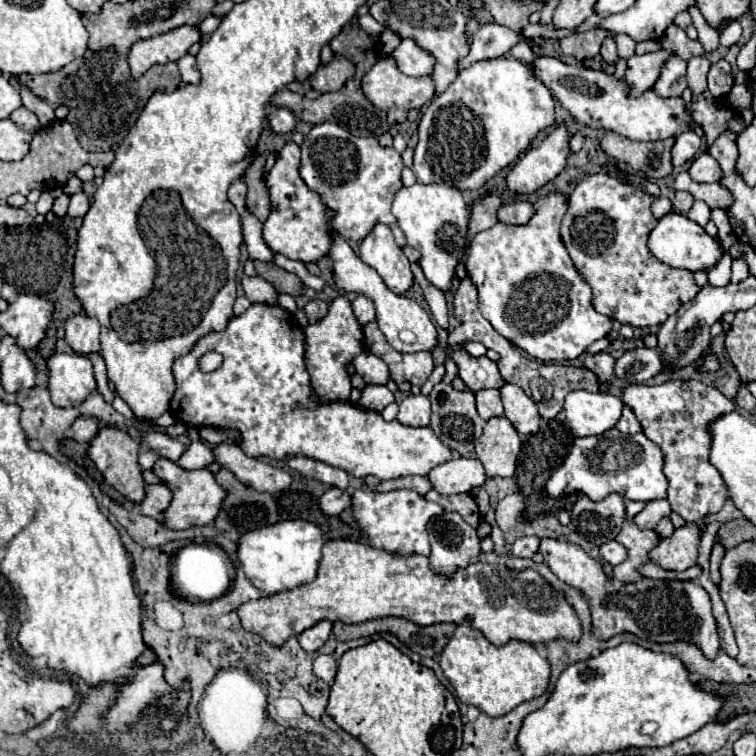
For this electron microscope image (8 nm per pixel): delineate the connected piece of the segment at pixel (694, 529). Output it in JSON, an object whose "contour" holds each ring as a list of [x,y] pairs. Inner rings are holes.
{"contour":[[[694,522],[686,524],[674,530],[670,538],[662,538],[660,544],[650,552],[650,558],[654,558],[654,562],[666,570],[682,572],[686,568],[696,566],[700,540],[702,540],[702,526]]]}

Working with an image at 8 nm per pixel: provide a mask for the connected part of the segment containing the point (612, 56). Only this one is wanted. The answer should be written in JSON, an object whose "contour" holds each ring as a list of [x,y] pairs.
{"contour":[[[606,36],[604,42],[602,42],[602,48],[600,48],[600,54],[606,62],[616,62],[618,60],[618,54],[616,54],[616,44],[612,40],[612,36]]]}

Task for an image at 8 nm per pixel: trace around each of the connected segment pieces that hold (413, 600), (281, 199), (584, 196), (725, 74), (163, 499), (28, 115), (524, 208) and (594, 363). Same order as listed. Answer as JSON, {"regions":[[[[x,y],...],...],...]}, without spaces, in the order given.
{"regions":[[[[328,540],[322,548],[322,562],[314,582],[268,598],[250,600],[238,608],[238,616],[246,630],[260,634],[274,646],[302,634],[320,620],[360,624],[386,616],[406,618],[418,626],[440,622],[474,626],[496,646],[504,646],[510,640],[548,644],[556,638],[568,642],[582,638],[582,624],[576,610],[536,570],[514,572],[504,564],[472,562],[446,576],[434,572],[420,554],[404,556],[354,540]]],[[[288,142],[280,152],[278,160],[266,176],[266,184],[272,198],[272,214],[264,222],[264,242],[272,252],[280,252],[292,260],[300,262],[320,262],[328,256],[334,242],[334,210],[330,210],[322,198],[306,186],[300,178],[300,146]]],[[[598,172],[586,176],[574,188],[574,192],[568,198],[568,212],[560,226],[562,242],[570,258],[574,260],[574,266],[592,288],[594,294],[592,302],[596,312],[610,316],[612,320],[618,320],[622,324],[630,324],[638,328],[664,324],[670,314],[674,314],[682,304],[690,302],[700,290],[694,284],[694,274],[658,262],[648,250],[650,230],[658,224],[650,206],[652,206],[652,196],[646,190],[622,182],[618,176],[612,176],[608,172]]],[[[718,60],[716,64],[712,64],[712,68],[708,72],[710,94],[714,98],[724,98],[732,86],[734,86],[734,76],[732,76],[730,64],[726,60]]],[[[156,484],[156,486],[146,486],[146,498],[140,504],[140,510],[144,516],[150,518],[162,518],[164,510],[170,506],[172,502],[172,490],[164,484]]],[[[20,106],[18,110],[14,110],[14,112],[10,114],[10,120],[12,120],[12,122],[16,122],[18,126],[22,126],[24,130],[32,132],[32,134],[40,130],[40,122],[38,122],[38,116],[36,116],[34,112],[30,112],[28,108],[24,108],[24,106]]],[[[512,200],[498,208],[498,220],[506,224],[528,222],[530,214],[534,214],[534,210],[532,210],[532,204],[526,200]]],[[[600,352],[600,354],[588,354],[584,360],[584,366],[590,368],[600,382],[606,382],[614,376],[614,366],[616,366],[616,358],[608,352]]]]}

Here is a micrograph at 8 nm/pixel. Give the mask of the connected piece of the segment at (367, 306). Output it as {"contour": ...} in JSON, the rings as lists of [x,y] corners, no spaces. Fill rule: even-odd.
{"contour":[[[360,294],[358,298],[352,300],[352,306],[354,306],[354,316],[358,318],[358,322],[362,326],[372,322],[372,320],[376,320],[376,306],[374,306],[374,302],[370,298]]]}

